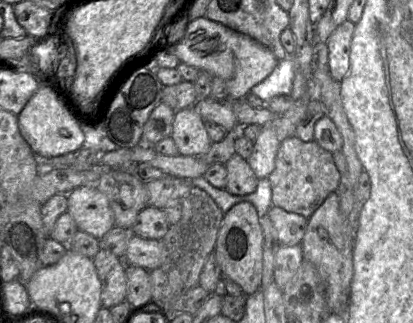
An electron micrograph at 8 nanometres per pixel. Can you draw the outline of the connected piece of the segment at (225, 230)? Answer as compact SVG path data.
M250 202L238 203L224 214L213 252L221 268L223 278L236 282L246 296L260 289L263 271L264 237L260 218L253 204Z

